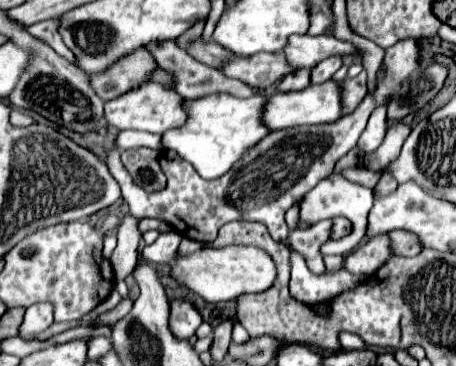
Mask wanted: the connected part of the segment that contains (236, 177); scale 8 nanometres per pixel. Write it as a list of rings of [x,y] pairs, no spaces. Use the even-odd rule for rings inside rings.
[[[406,38],[396,42],[396,46],[386,48],[386,58],[384,58],[384,66],[382,66],[382,74],[376,78],[376,90],[368,92],[366,98],[360,102],[360,106],[352,112],[346,114],[344,118],[340,118],[334,124],[320,124],[320,126],[300,126],[300,128],[284,128],[278,132],[270,132],[260,144],[256,144],[240,162],[234,164],[234,168],[230,172],[226,172],[224,176],[216,178],[216,180],[204,180],[190,162],[184,162],[184,158],[180,158],[174,150],[164,150],[160,154],[160,166],[164,170],[164,174],[168,176],[168,186],[164,190],[156,192],[147,192],[142,186],[133,182],[132,176],[128,174],[128,170],[124,170],[124,164],[120,160],[120,152],[116,148],[112,148],[108,152],[108,168],[110,174],[116,178],[116,182],[122,188],[122,196],[130,206],[130,212],[138,218],[158,218],[168,222],[176,232],[180,232],[186,238],[192,238],[196,242],[214,242],[218,230],[232,220],[256,220],[256,222],[264,222],[268,226],[270,236],[280,242],[288,236],[288,226],[284,220],[286,210],[296,202],[296,198],[302,198],[306,192],[310,192],[320,180],[328,178],[334,170],[334,164],[346,156],[358,142],[362,130],[366,128],[366,122],[372,114],[374,108],[378,106],[386,106],[388,96],[402,84],[404,78],[408,78],[416,68],[420,66],[420,42],[414,38]],[[184,224],[194,228],[196,232],[184,232]]]

